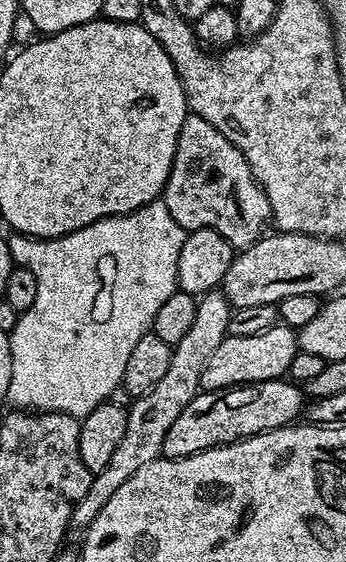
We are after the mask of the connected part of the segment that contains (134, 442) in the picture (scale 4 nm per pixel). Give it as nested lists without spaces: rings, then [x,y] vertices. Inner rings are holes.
[[[219,289],[208,291],[197,301],[194,325],[187,330],[186,336],[182,336],[182,340],[178,340],[178,344],[172,347],[170,368],[166,368],[162,380],[158,380],[158,384],[154,384],[150,392],[133,401],[128,410],[126,432],[110,459],[110,464],[106,464],[102,472],[92,475],[92,483],[86,496],[82,496],[82,500],[74,508],[71,525],[73,531],[87,530],[94,516],[102,512],[106,500],[110,500],[110,496],[114,496],[114,492],[118,492],[118,488],[122,488],[122,484],[126,484],[126,480],[130,480],[130,476],[138,472],[138,468],[163,455],[166,432],[170,432],[170,427],[174,425],[174,420],[178,420],[182,408],[186,408],[186,404],[190,404],[190,400],[194,400],[194,396],[201,393],[200,381],[202,371],[206,369],[206,360],[210,360],[210,355],[218,349],[218,344],[222,344],[222,340],[229,337],[228,325],[233,309],[228,303],[228,297]]]

